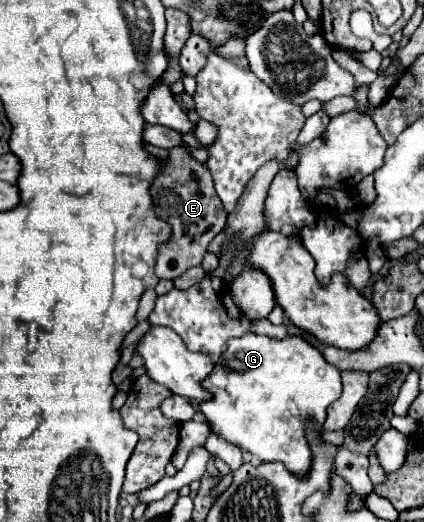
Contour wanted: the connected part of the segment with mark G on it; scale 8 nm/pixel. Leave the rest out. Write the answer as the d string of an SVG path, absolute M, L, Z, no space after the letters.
M244 334L230 340L228 350L222 354L222 362L218 362L208 380L204 380L204 388L208 388L214 398L202 402L200 410L204 412L216 434L260 458L262 462L282 462L292 474L304 480L308 478L308 470L312 468L312 450L308 446L304 422L314 420L316 432L322 430L326 408L342 394L342 380L340 370L328 364L322 352L314 348L306 338L288 334L286 338L276 340L270 336Z

